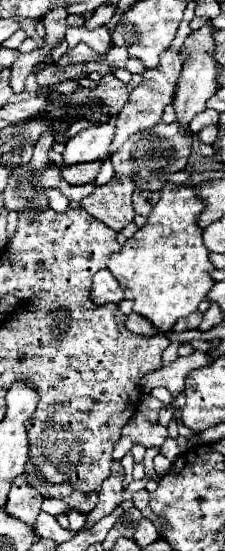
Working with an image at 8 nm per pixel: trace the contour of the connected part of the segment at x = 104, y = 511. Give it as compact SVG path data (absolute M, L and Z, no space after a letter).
M112 462L112 474L104 480L100 492L98 492L98 504L94 506L94 510L90 510L86 514L86 526L82 528L82 532L90 530L100 518L108 516L114 508L120 506L122 498L124 498L124 468L120 462Z

